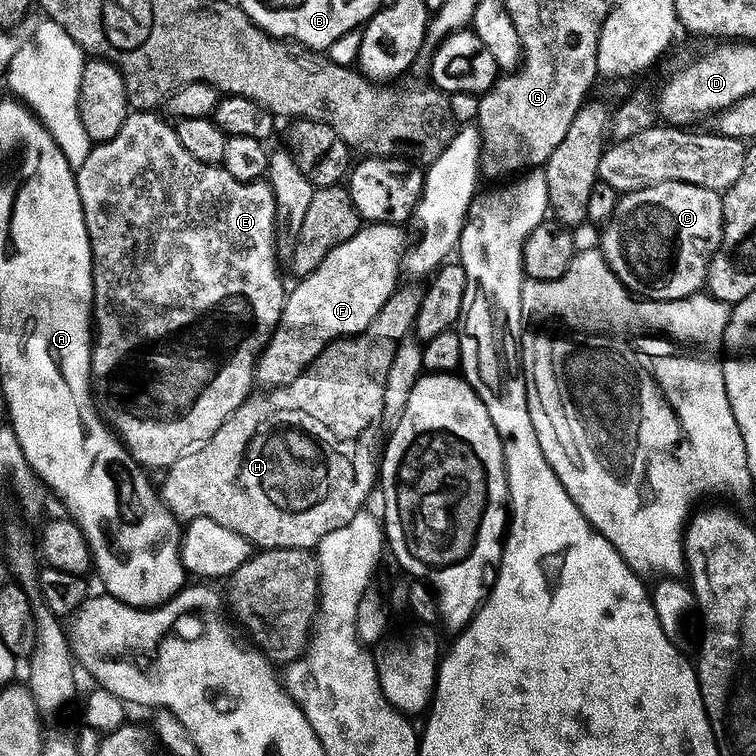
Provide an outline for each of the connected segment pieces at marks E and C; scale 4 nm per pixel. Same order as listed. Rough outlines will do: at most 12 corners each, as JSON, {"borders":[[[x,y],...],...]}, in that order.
{"borders":[[[156,112],[76,172],[94,392],[171,470],[280,325],[267,182]],[[714,190],[619,197],[599,251],[645,300],[703,293],[723,245]]]}

